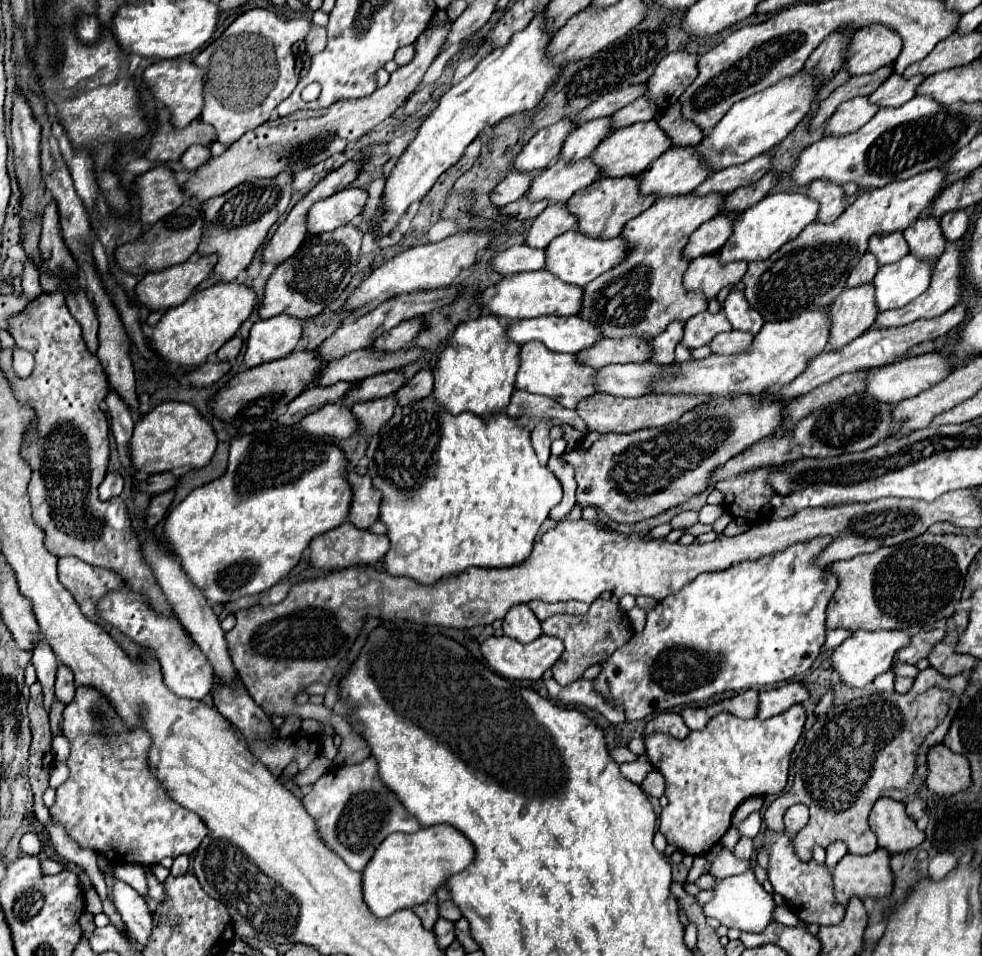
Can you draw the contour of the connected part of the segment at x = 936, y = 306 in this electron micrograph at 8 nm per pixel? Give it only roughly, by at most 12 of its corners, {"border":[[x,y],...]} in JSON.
{"border":[[947,244],[929,288],[903,308],[879,312],[875,328],[937,318],[961,298],[959,244]]}

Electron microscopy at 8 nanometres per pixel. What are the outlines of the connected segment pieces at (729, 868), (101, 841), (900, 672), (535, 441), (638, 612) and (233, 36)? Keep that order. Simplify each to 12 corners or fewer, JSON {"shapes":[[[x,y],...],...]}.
{"shapes":[[[727,848],[711,866],[715,878],[743,874],[751,860],[739,860]],[[103,692],[63,710],[51,820],[111,866],[197,852],[207,826],[151,774]],[[893,662],[897,676],[915,678],[921,670],[913,664]],[[541,420],[531,432],[531,444],[545,466],[549,460],[551,420]],[[633,606],[627,614],[635,632],[645,626],[647,610]],[[255,8],[193,62],[229,146],[295,90],[307,18]]]}

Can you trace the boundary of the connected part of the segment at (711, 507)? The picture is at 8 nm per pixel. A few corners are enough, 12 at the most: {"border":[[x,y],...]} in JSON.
{"border":[[705,504],[699,510],[701,524],[713,524],[725,514],[723,504]]}

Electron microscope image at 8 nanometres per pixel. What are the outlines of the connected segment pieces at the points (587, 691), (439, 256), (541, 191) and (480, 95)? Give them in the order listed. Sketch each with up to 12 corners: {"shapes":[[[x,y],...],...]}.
{"shapes":[[[589,680],[559,686],[545,682],[549,698],[563,706],[587,706],[613,724],[623,710],[607,706]],[[457,232],[373,270],[339,312],[451,286],[491,240]],[[589,158],[559,160],[531,180],[529,202],[565,202],[599,178]],[[543,14],[441,98],[383,192],[381,234],[487,124],[561,72]]]}

